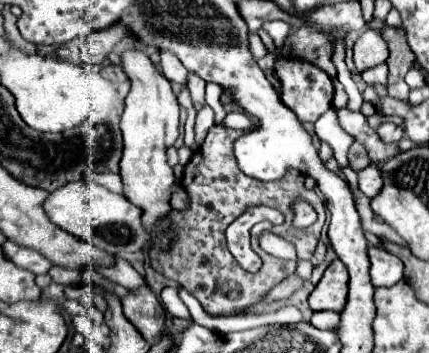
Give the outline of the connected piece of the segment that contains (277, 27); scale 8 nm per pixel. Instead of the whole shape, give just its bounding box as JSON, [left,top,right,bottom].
[263,20,291,46]

